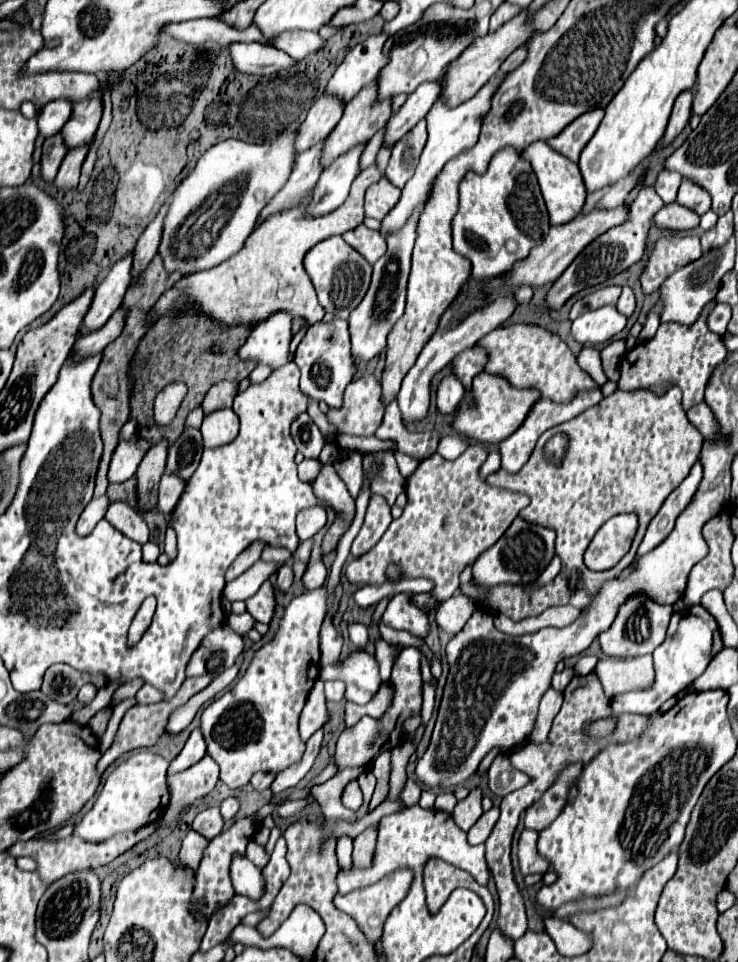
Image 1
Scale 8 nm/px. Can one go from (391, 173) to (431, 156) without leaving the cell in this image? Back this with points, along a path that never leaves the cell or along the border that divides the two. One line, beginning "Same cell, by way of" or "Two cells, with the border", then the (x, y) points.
Two cells, with the border (401, 190), (412, 178), (413, 172), (415, 172), (419, 163), (421, 152), (427, 143), (428, 130), (425, 118)

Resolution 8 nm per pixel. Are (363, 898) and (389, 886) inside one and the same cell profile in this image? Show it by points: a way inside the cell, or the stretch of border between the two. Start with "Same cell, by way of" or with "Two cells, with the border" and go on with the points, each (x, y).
Same cell, by way of (375, 892)

